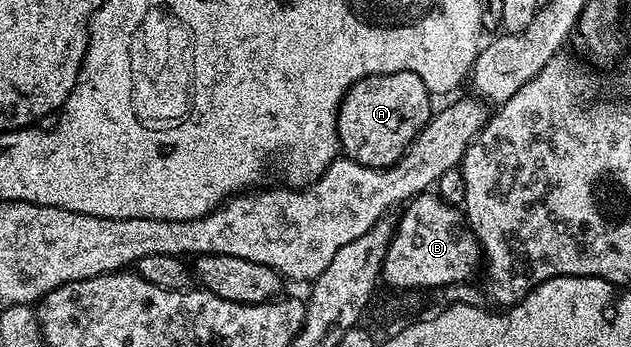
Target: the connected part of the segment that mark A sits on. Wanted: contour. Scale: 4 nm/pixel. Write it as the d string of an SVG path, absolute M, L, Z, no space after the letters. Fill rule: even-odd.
M412 72L361 78L339 104L340 149L367 168L392 168L431 119L431 100L433 93Z

